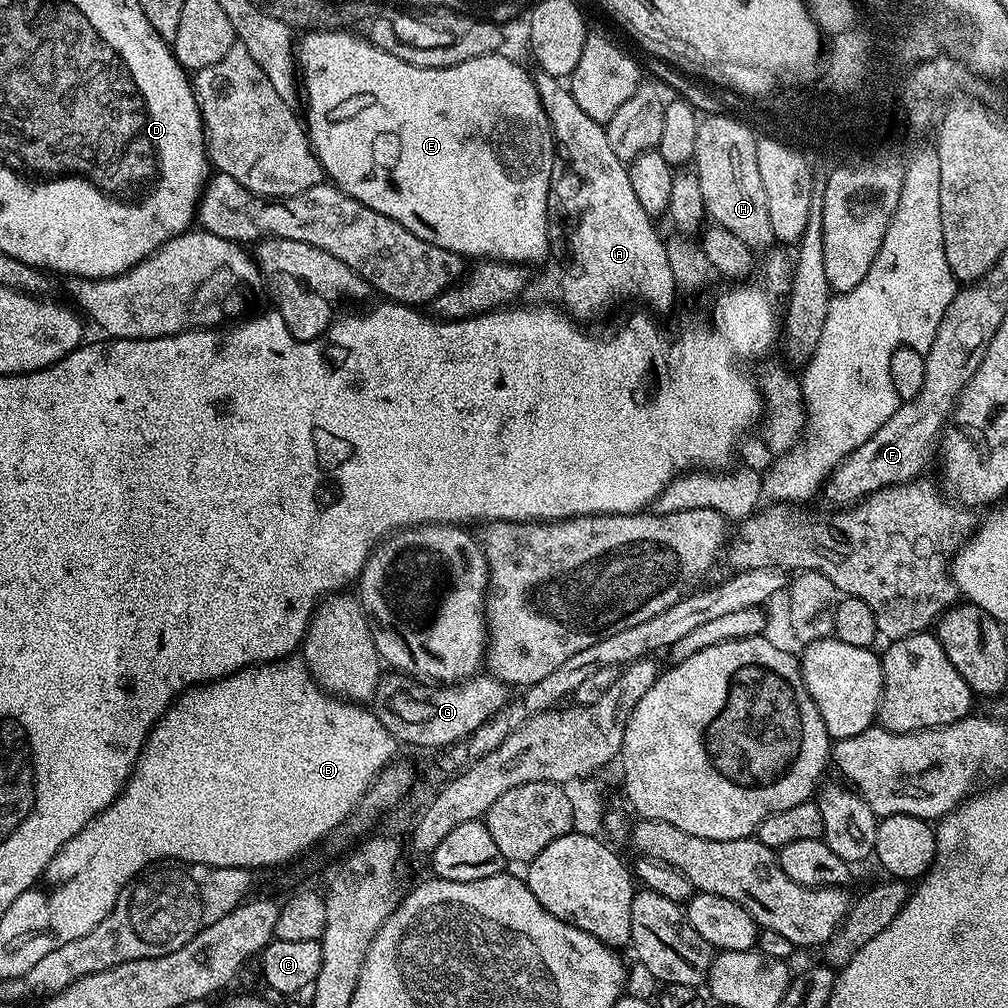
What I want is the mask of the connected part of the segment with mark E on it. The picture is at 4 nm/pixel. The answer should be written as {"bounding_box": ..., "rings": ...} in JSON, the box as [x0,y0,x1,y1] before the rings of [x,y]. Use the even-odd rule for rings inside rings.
{"bounding_box":[296,30,556,265],"rings":[[[323,30],[324,32],[308,32],[304,37],[299,37],[298,47],[296,48],[296,58],[298,61],[298,76],[302,81],[302,92],[308,95],[308,120],[306,116],[306,131],[308,140],[312,144],[312,153],[318,158],[318,162],[324,168],[325,177],[331,183],[335,184],[350,198],[354,198],[358,202],[362,202],[366,206],[370,206],[370,210],[378,210],[378,214],[386,214],[386,218],[394,218],[394,222],[398,222],[402,226],[406,226],[406,230],[410,230],[410,234],[414,234],[418,238],[422,238],[426,242],[430,242],[434,246],[442,246],[442,250],[450,250],[456,252],[462,258],[487,258],[489,260],[508,261],[512,264],[531,265],[531,260],[536,260],[540,255],[549,251],[548,243],[548,226],[546,223],[546,205],[548,203],[548,191],[550,190],[550,182],[552,181],[552,164],[556,160],[556,146],[552,143],[552,130],[548,127],[548,119],[542,110],[542,104],[538,98],[536,84],[533,77],[524,70],[520,64],[515,64],[510,57],[505,54],[493,54],[490,56],[479,56],[478,58],[470,58],[466,62],[458,62],[454,66],[446,66],[445,68],[423,68],[422,66],[414,66],[410,62],[402,62],[402,58],[398,58],[394,54],[390,54],[386,50],[382,50],[378,46],[374,46],[372,41],[363,35],[355,36],[352,32],[342,32],[343,30]]]}

